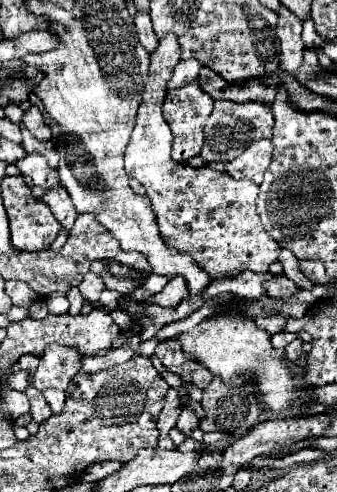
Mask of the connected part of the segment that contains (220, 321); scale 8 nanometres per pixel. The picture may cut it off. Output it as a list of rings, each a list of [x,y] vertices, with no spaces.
[[[233,314],[233,316],[235,318],[211,318],[209,322],[201,322],[199,326],[195,326],[195,330],[179,334],[177,340],[183,342],[185,354],[189,354],[191,358],[199,360],[213,376],[233,378],[235,374],[253,374],[257,378],[259,402],[267,404],[269,410],[275,412],[275,414],[283,414],[283,412],[291,410],[295,400],[305,400],[307,398],[307,390],[297,390],[295,388],[295,378],[291,376],[291,370],[287,368],[287,362],[271,346],[271,336],[265,334],[263,330],[257,330],[257,326],[253,326],[253,322],[245,322],[245,318],[237,318],[237,314]]]

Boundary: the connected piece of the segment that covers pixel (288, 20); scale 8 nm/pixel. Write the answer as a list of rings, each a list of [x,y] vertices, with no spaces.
[[[285,6],[277,10],[277,36],[281,40],[281,70],[287,74],[295,74],[297,66],[303,62],[305,44],[301,40],[301,20],[293,16]]]

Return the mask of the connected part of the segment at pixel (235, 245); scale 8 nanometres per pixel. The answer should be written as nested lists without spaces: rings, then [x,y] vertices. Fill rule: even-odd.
[[[167,34],[151,54],[149,80],[141,94],[137,126],[125,152],[125,170],[145,186],[165,242],[171,248],[191,254],[193,260],[211,274],[211,278],[225,278],[227,270],[269,272],[269,264],[279,256],[279,246],[267,234],[255,212],[259,186],[247,178],[233,180],[215,168],[175,164],[171,158],[173,134],[161,116],[161,106],[167,94],[165,82],[179,62],[179,52],[177,36]],[[211,210],[213,218],[209,218]]]

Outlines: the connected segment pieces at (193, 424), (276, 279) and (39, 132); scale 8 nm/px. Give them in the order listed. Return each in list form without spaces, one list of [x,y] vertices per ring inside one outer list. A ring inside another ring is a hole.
[[[183,406],[183,412],[177,420],[177,428],[185,434],[185,436],[191,436],[191,432],[195,428],[199,428],[199,418],[195,416],[195,412],[189,408],[189,406]]]
[[[283,274],[273,276],[263,284],[263,288],[271,298],[291,298],[297,292],[297,286],[293,286],[293,282],[289,282],[289,278],[285,278]]]
[[[31,106],[25,114],[23,114],[23,124],[27,126],[27,130],[39,138],[39,140],[51,140],[51,128],[45,124],[45,118],[41,114],[39,108]]]

